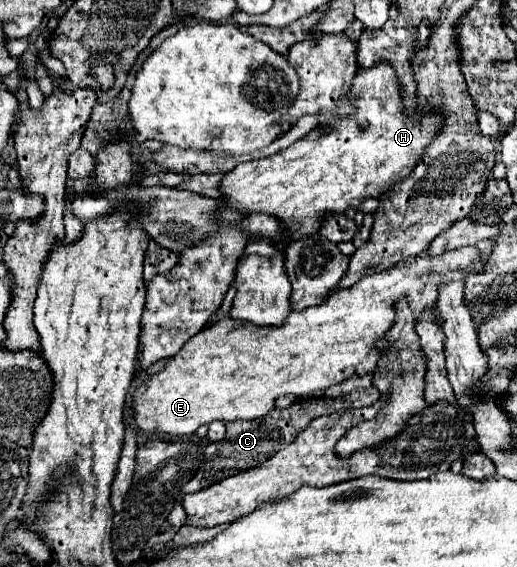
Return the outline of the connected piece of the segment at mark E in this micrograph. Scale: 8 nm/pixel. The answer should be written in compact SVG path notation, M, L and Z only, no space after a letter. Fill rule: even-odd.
M484 239L470 247L460 247L450 253L442 253L438 257L418 255L400 261L394 269L386 273L374 273L362 277L354 287L340 289L334 293L326 303L304 309L302 313L290 313L288 319L274 329L262 329L250 325L246 321L236 321L232 317L222 317L220 321L212 323L198 335L190 337L184 347L168 359L162 371L148 375L134 391L132 391L132 409L134 409L134 423L144 433L160 433L170 441L180 441L182 437L192 435L200 425L210 425L212 421L238 421L238 419L258 419L264 417L270 409L274 409L274 401L280 395L292 393L296 397L324 391L332 385L342 383L352 375L368 375L374 373L380 353L374 349L374 341L384 337L388 327L394 321L394 303L400 297L408 297L414 315L422 313L422 309L434 309L436 289L440 281L448 279L464 279L464 269L482 269L480 253L490 251L492 241ZM438 267L450 267L446 273L438 273Z

